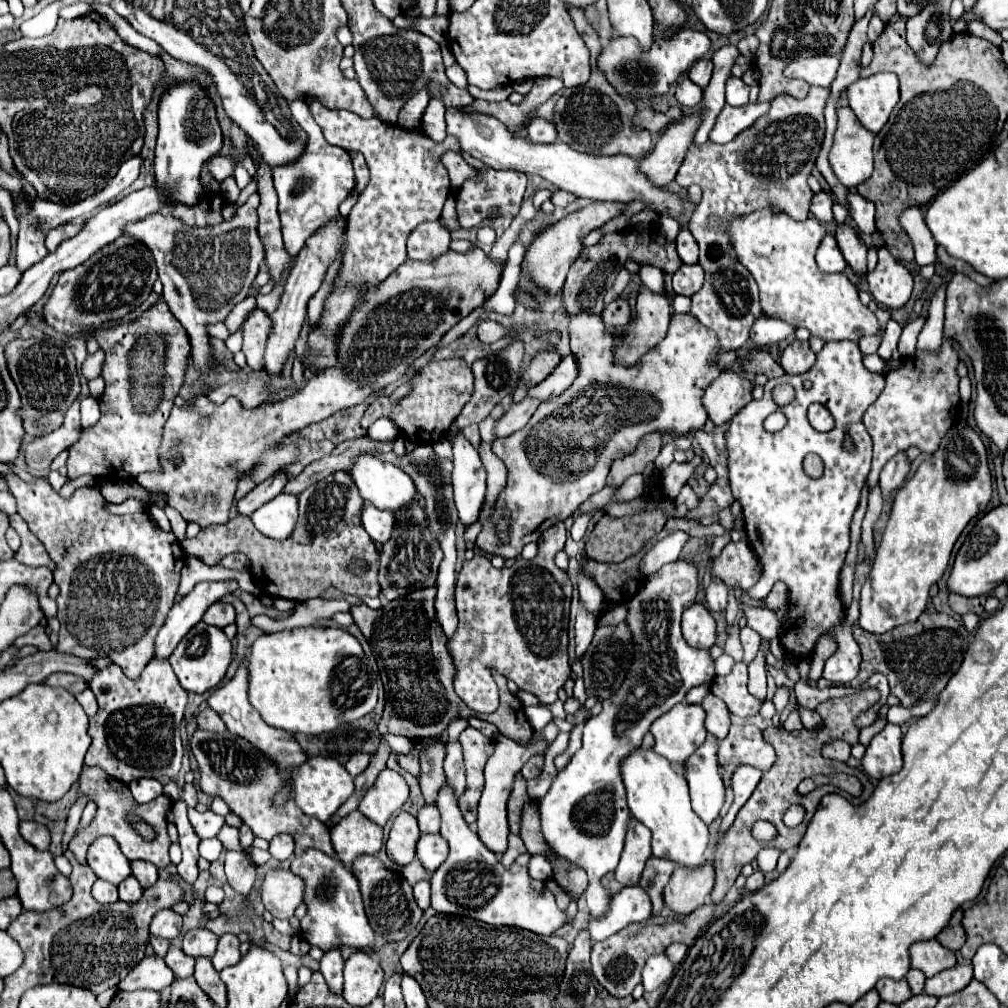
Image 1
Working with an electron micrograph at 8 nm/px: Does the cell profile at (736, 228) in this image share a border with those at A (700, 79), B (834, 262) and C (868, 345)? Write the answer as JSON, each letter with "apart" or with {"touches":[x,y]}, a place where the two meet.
{"A":"apart","B":{"touches":[817,263]},"C":{"touches":[868,335]}}

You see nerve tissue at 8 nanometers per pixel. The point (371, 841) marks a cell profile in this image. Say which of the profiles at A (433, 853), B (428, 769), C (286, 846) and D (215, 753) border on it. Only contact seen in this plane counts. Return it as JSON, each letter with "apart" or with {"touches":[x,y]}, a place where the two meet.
{"A":"apart","B":"apart","C":"apart","D":{"touches":[331,842]}}

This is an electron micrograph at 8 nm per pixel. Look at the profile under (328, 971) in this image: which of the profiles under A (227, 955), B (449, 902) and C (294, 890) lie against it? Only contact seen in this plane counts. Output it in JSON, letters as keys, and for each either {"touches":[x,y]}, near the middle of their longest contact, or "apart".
{"A":"apart","B":"apart","C":"apart"}

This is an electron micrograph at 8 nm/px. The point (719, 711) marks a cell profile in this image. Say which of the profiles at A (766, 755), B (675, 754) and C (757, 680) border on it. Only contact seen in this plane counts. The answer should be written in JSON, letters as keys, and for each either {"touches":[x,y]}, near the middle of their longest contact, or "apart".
{"A":{"touches":[726,734]},"B":{"touches":[704,719]},"C":"apart"}

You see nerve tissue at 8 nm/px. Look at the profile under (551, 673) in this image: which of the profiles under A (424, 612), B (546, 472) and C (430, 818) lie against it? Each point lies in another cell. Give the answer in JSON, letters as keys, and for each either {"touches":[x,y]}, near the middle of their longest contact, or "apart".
{"A":{"touches":[453,679]},"B":{"touches":[548,528]},"C":"apart"}

